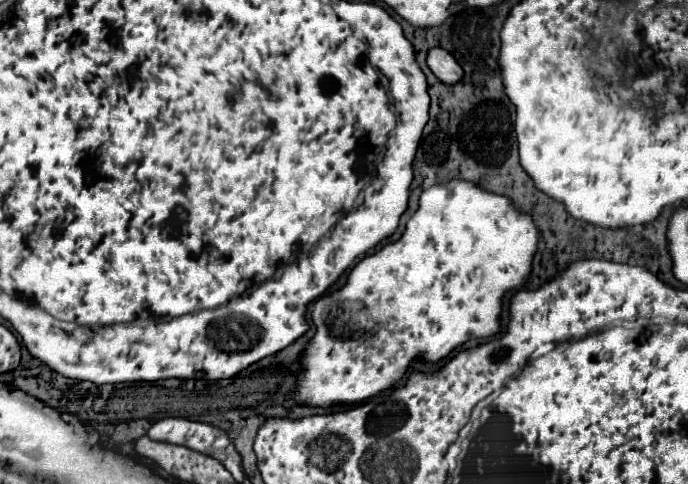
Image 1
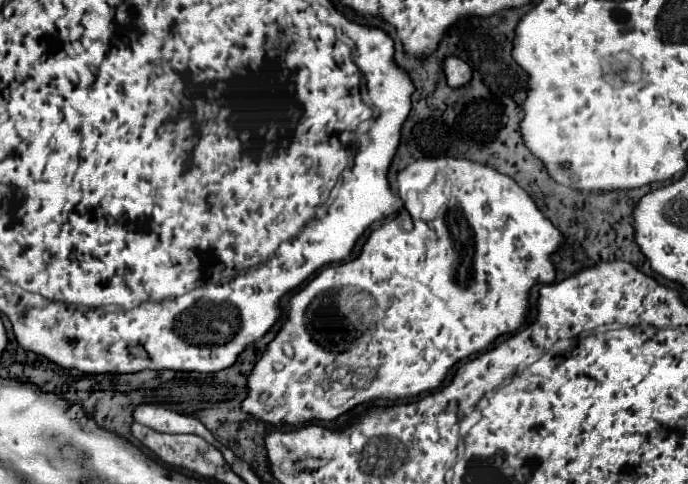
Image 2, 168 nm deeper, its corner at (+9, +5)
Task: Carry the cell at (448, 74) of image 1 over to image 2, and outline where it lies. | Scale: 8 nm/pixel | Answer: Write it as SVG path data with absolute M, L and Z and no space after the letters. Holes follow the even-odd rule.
M445 57L443 73L447 77L447 83L455 89L459 85L467 85L467 81L471 81L471 67L465 61L461 61L459 57Z

